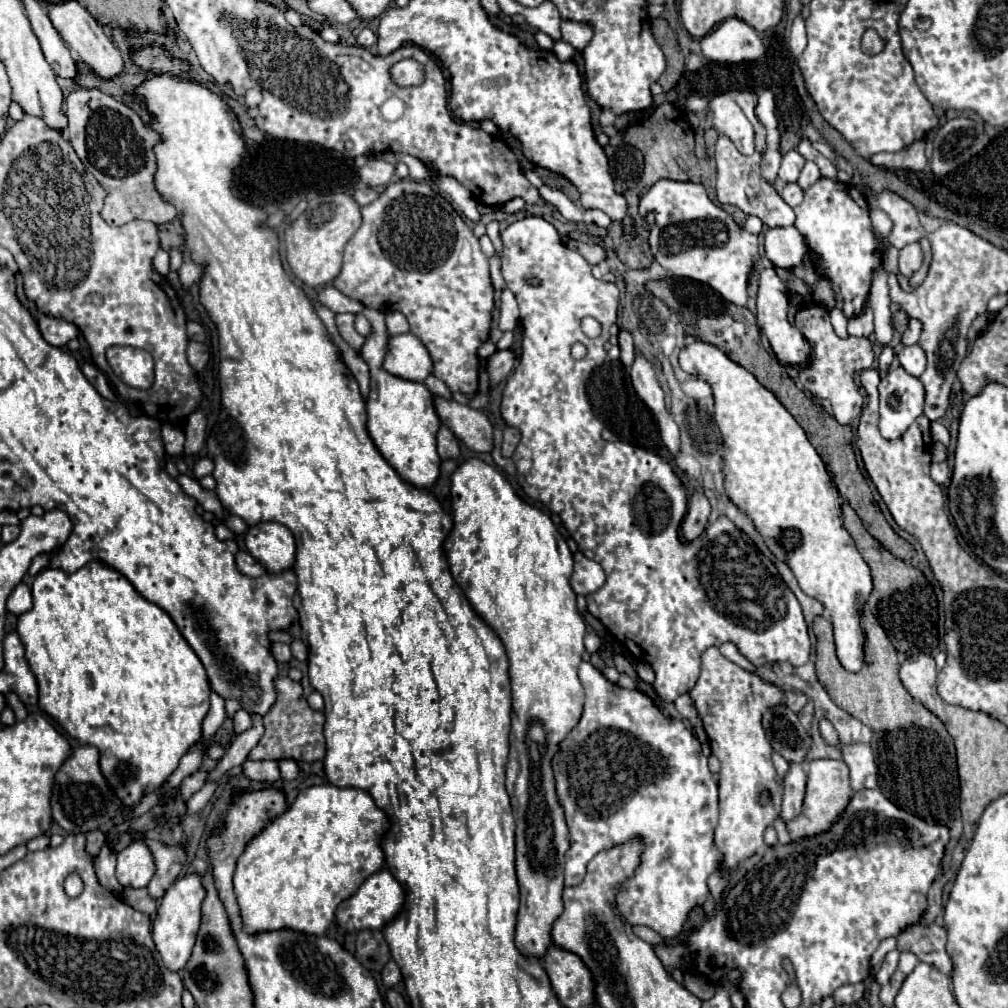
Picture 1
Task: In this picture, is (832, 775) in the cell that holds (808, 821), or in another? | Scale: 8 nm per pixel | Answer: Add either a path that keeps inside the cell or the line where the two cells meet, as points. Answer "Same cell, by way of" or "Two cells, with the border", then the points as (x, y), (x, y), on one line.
Same cell, by way of (819, 802)

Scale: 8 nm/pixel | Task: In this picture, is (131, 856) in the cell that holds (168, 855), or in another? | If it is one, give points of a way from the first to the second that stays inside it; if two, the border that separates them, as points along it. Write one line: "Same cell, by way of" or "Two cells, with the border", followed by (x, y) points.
Two cells, with the border (140, 841), (145, 841), (149, 845), (156, 864), (154, 878), (147, 887)

